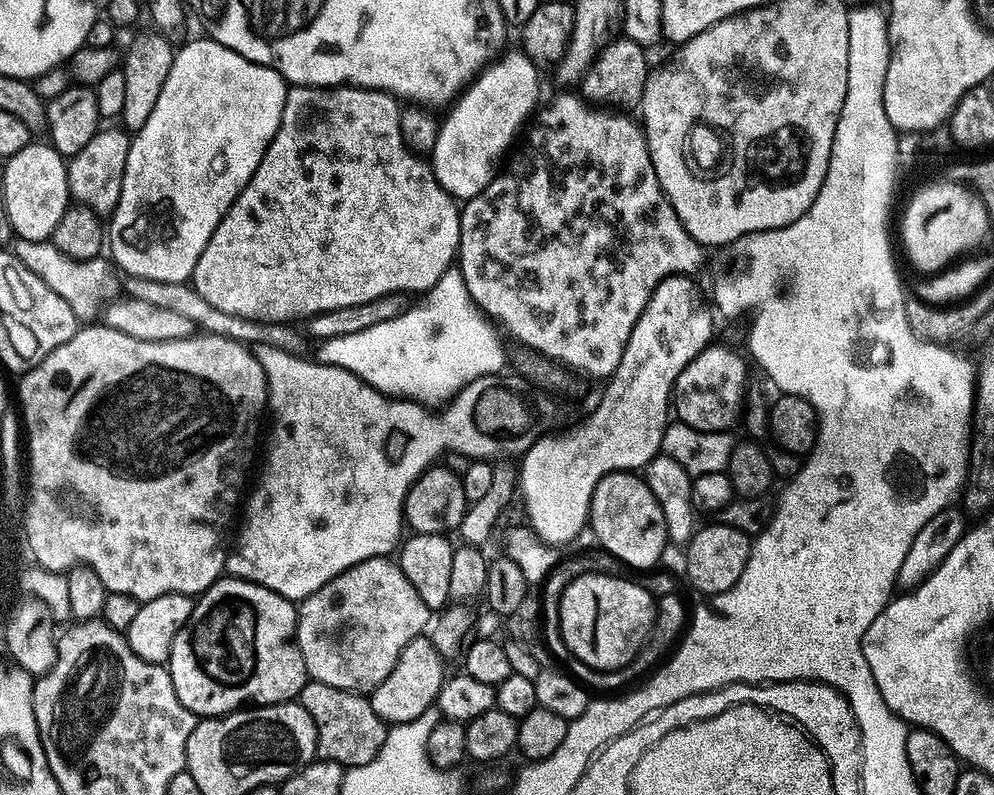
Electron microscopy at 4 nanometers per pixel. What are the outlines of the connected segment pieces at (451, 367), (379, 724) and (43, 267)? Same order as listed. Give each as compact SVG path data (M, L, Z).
M459 267L448 268L446 274L442 274L442 278L438 278L438 282L434 282L430 291L423 293L419 300L420 304L413 308L405 307L400 316L390 318L389 321L380 321L369 329L359 330L354 334L343 334L341 337L319 341L315 345L315 362L350 370L386 396L414 400L425 406L443 406L470 382L505 371L501 333L497 325L477 308L474 298L470 298L470 290L466 290L466 282Z
M309 679L300 691L298 702L310 714L316 727L316 755L321 760L338 762L345 769L366 766L382 750L388 728L372 709L371 699L358 692L343 692L334 686Z
M16 238L11 241L10 251L18 258L18 262L22 262L22 266L26 266L26 270L38 274L38 278L42 278L42 282L46 282L46 286L50 286L50 290L54 290L54 294L58 294L58 298L63 298L69 304L70 310L74 310L77 321L91 321L93 319L91 316L95 312L97 315L98 309L105 303L106 297L109 295L109 293L107 294L108 283L112 280L113 269L107 259L105 259L106 261L104 258L75 260L62 254L62 250L58 250L58 246L54 246L51 239L21 240Z

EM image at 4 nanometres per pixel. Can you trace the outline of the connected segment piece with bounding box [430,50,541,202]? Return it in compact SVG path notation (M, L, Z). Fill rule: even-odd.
M515 51L508 52L505 56L503 54L497 55L457 95L454 103L447 109L447 111L449 110L448 117L443 117L440 120L438 142L430 153L432 173L436 176L441 188L445 192L449 192L457 201L467 202L474 199L478 194L482 194L482 190L486 190L488 183L498 174L496 163L499 162L500 155L511 146L512 139L516 136L516 131L520 127L523 129L529 123L533 113L537 111L538 103L536 104L536 99L540 96L541 73L524 51Z

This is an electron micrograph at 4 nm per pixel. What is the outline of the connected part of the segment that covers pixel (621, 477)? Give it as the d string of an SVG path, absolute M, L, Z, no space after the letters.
M617 470L606 472L592 491L592 502L588 506L590 527L596 535L596 544L603 551L618 557L622 563L632 570L652 570L657 567L664 547L669 547L670 541L666 530L666 518L662 518L662 506L658 506L658 498L651 492L647 479L632 470Z

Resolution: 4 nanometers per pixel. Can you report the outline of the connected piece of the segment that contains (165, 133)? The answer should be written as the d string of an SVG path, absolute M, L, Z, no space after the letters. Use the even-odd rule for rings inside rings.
M203 39L192 40L189 44L184 44L181 48L179 45L175 49L170 74L166 74L162 94L158 94L158 103L154 105L154 111L150 114L150 118L146 118L146 126L142 126L131 137L132 145L130 146L130 154L126 158L126 170L122 178L122 194L118 198L118 206L111 212L110 219L106 224L107 251L109 253L112 251L113 257L111 256L111 259L114 264L114 259L116 259L117 264L115 267L117 269L120 267L121 273L130 276L153 279L154 282L185 283L191 281L194 266L198 262L198 258L202 258L202 250L206 250L206 242L210 242L218 222L222 222L222 218L230 210L230 206L238 198L238 194L242 194L242 190L246 186L246 182L250 182L254 170L258 170L258 162L262 162L262 154L266 154L266 150L282 122L282 110L286 106L286 94L290 87L283 74L274 68L267 68L242 58L242 54L222 46L214 39Z

